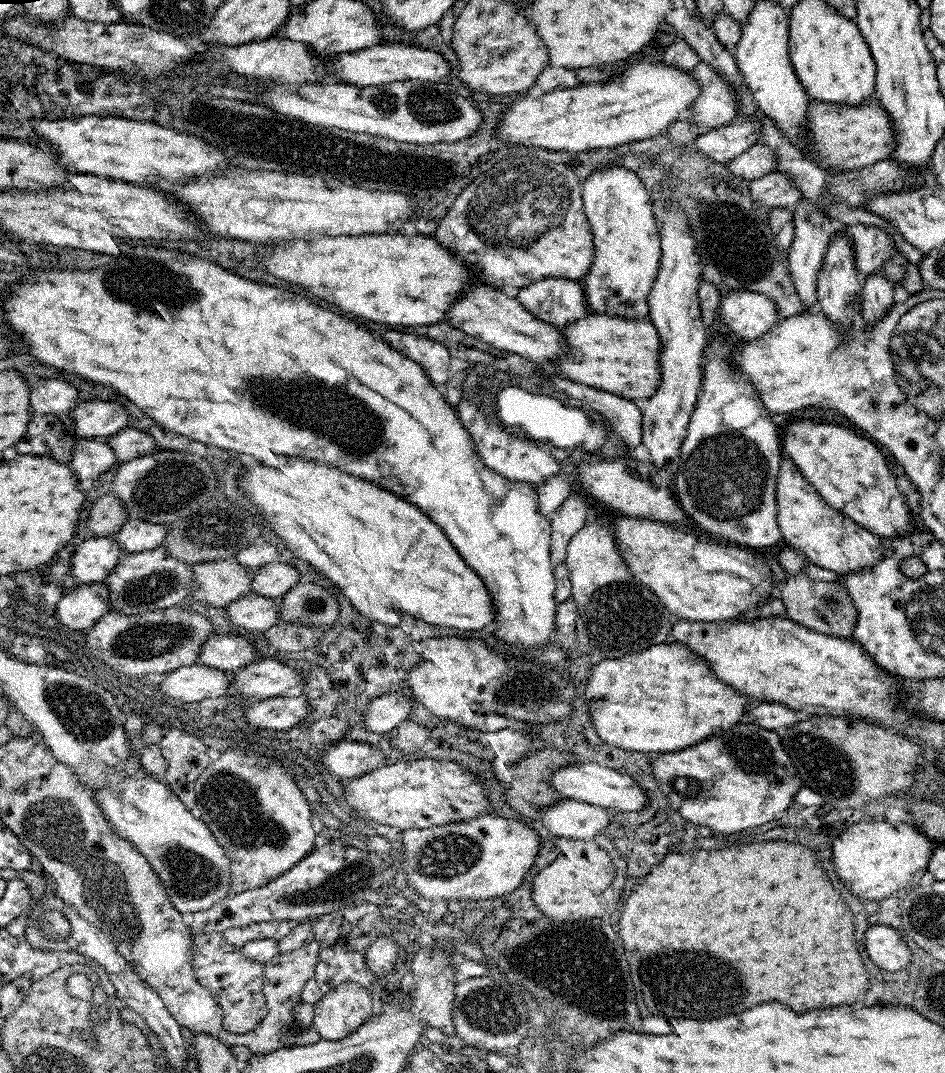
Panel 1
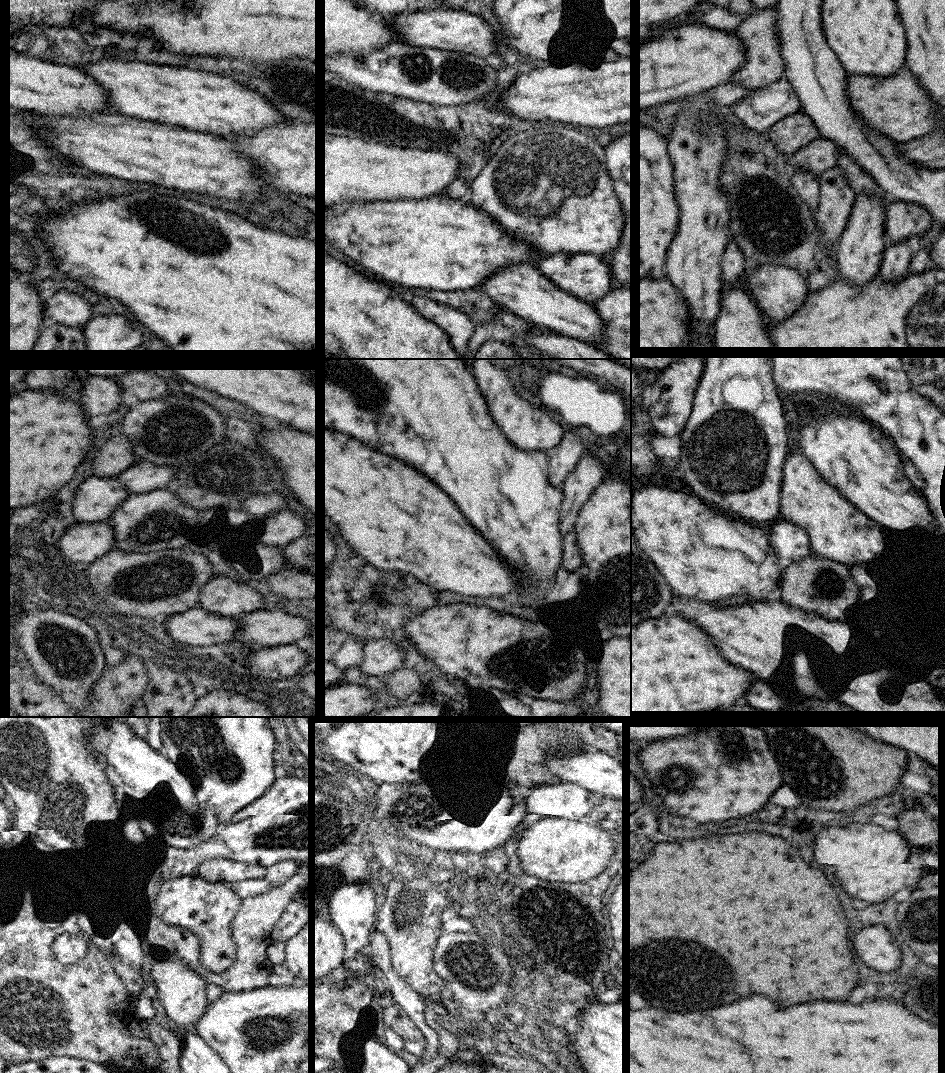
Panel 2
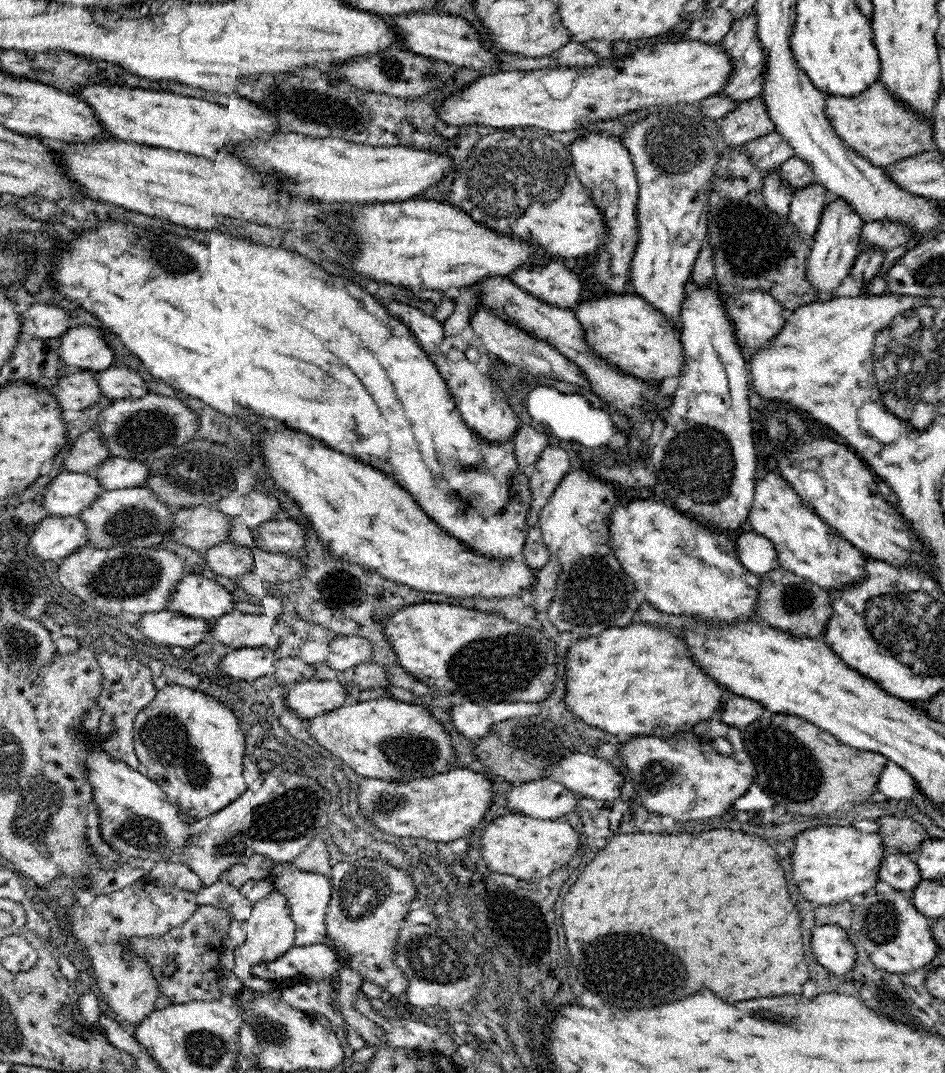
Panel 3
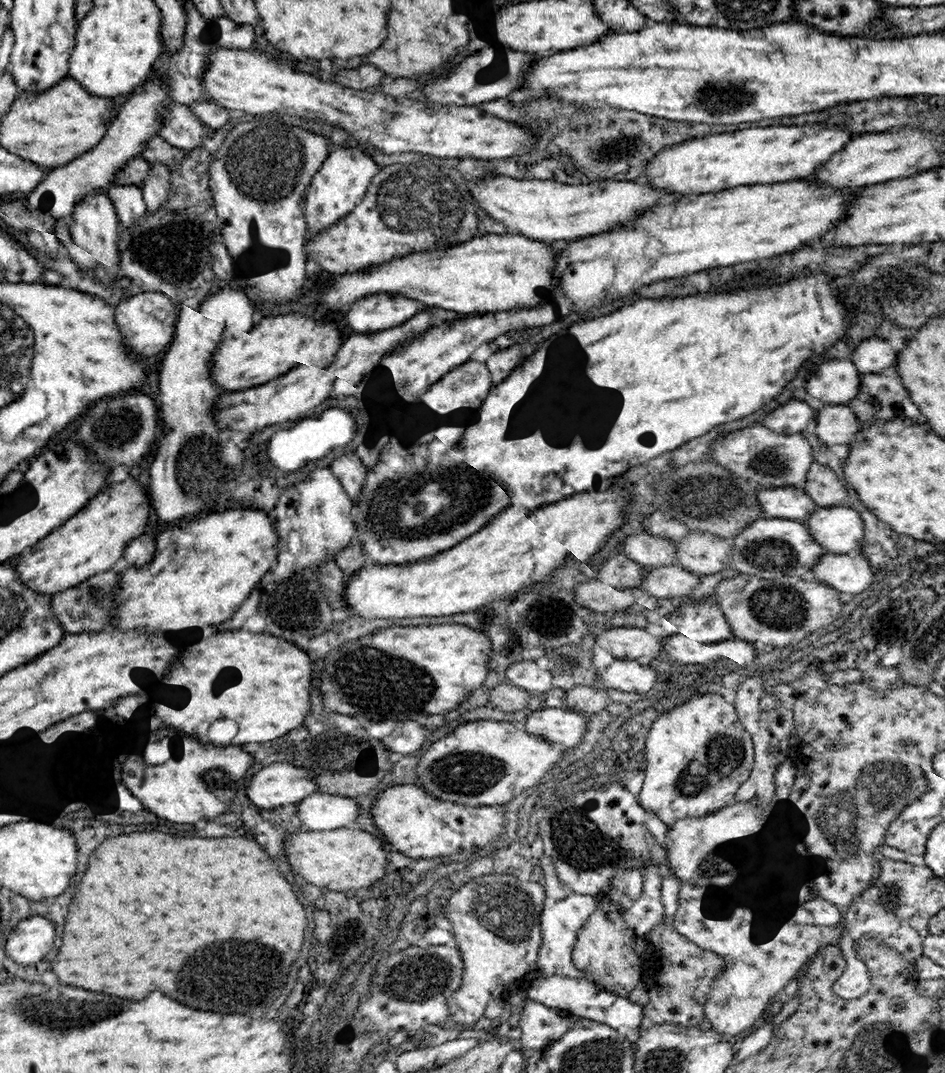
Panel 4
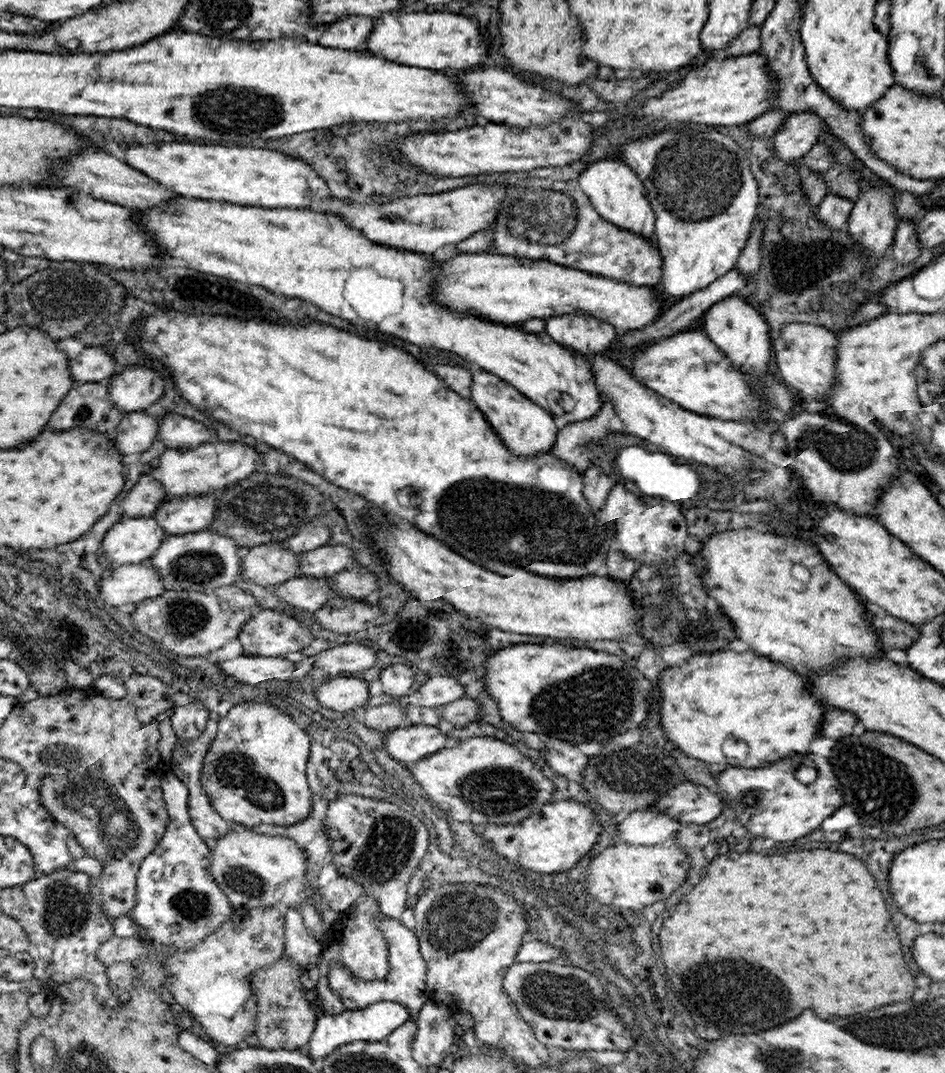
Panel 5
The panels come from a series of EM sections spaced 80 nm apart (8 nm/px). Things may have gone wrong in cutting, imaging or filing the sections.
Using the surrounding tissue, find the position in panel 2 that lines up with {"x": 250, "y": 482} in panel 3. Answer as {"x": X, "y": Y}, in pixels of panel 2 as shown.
{"x": 288, "y": 499}

